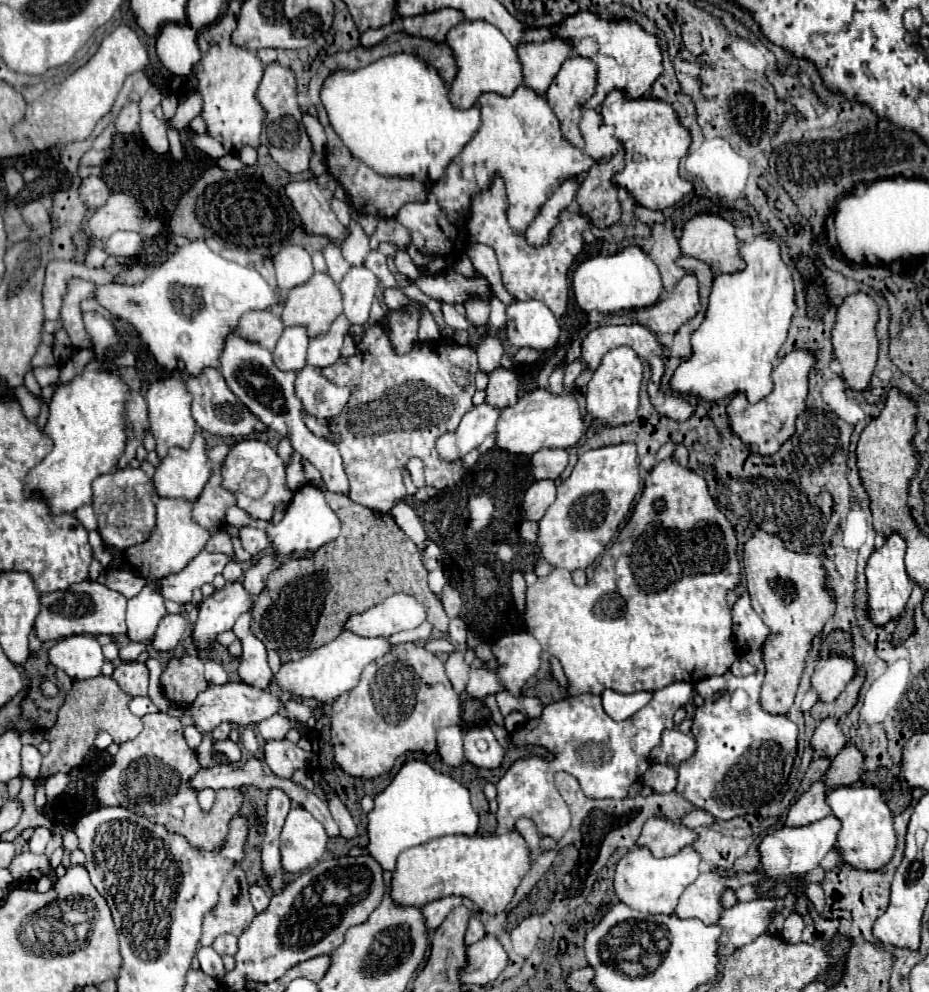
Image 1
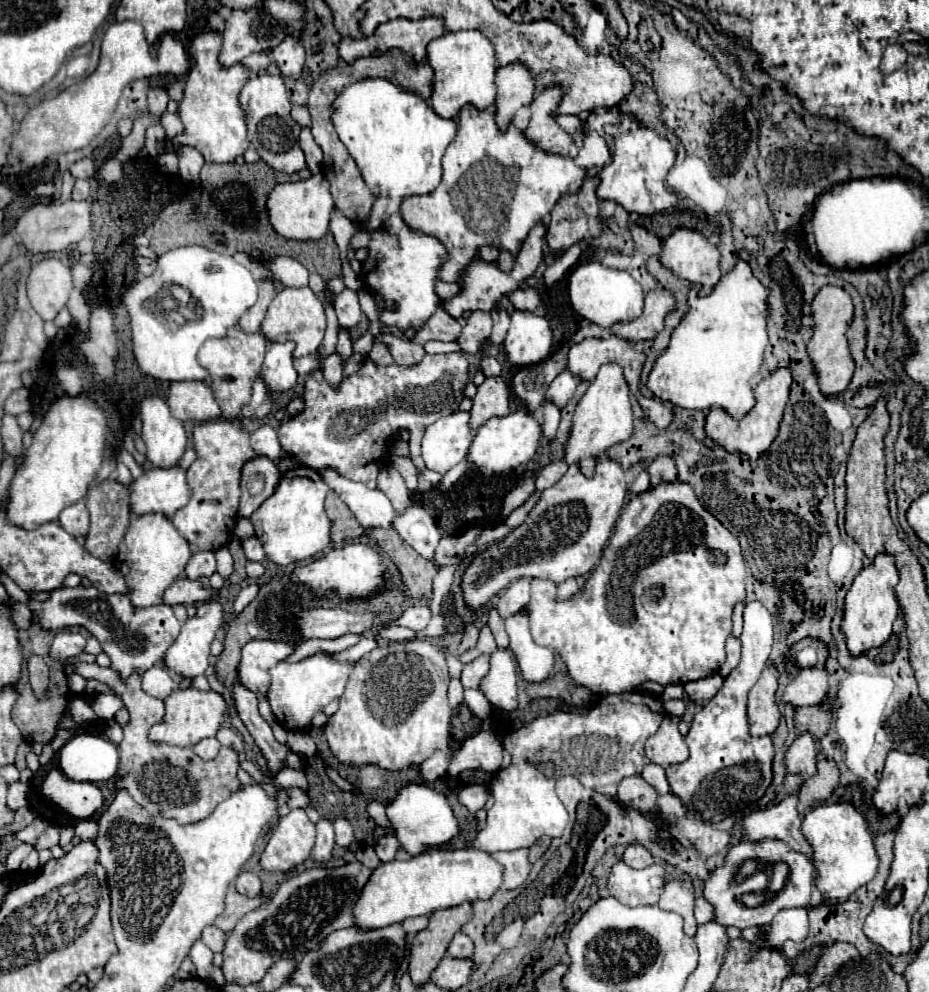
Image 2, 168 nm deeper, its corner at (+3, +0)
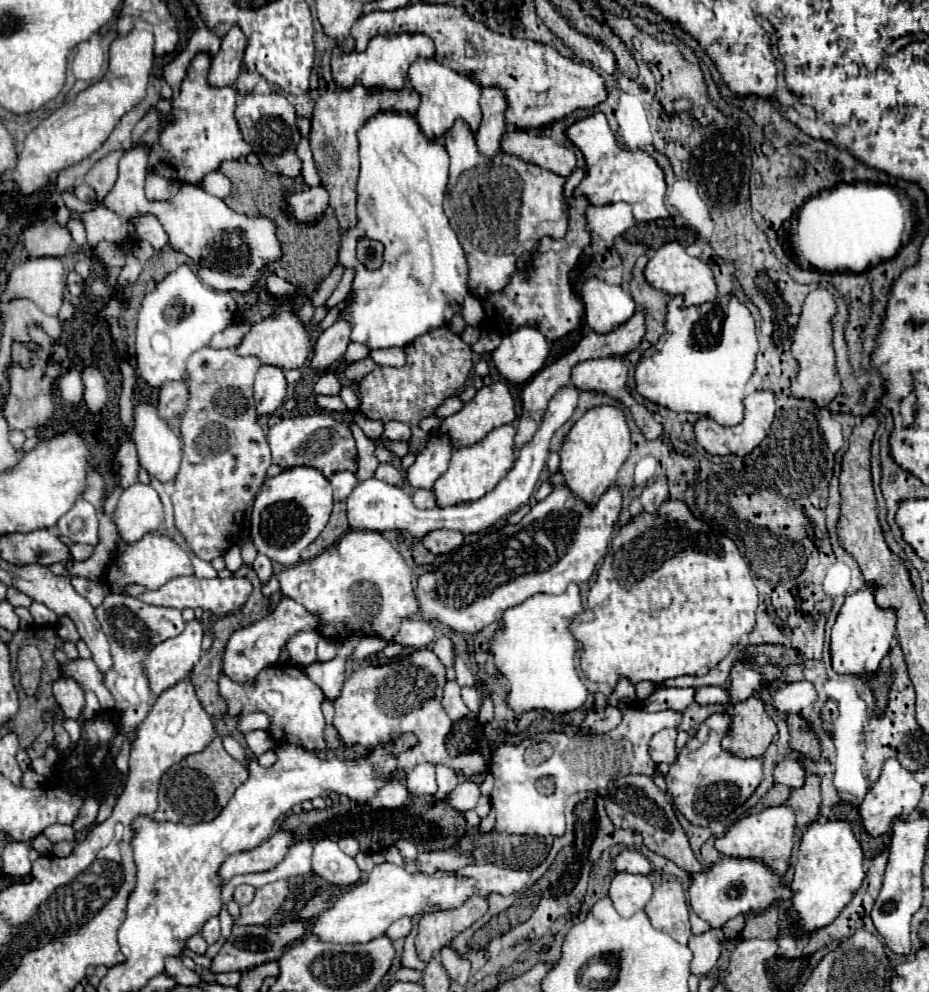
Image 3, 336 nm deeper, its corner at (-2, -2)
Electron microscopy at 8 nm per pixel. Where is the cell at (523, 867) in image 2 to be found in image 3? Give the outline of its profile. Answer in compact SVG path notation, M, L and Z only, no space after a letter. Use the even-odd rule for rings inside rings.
M484 864L484 866L464 866L456 870L458 878L474 878L476 880L476 890L478 894L490 894L490 892L498 892L498 894L514 894L520 892L528 880L530 880L530 872L526 870L512 870L512 868L500 868L494 864Z

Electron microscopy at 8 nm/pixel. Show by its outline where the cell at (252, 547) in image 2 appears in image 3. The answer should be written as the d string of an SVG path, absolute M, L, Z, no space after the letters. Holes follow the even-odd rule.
M258 554L256 556L256 560L254 560L254 572L258 574L258 578L260 578L260 582L262 584L266 584L270 578L272 578L272 562L270 562L270 558L268 556L264 556L264 554Z

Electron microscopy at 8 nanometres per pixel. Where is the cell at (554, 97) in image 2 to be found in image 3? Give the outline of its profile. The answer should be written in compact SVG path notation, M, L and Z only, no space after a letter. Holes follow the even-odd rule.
M528 130L506 132L500 140L500 152L518 156L528 164L536 164L538 168L550 170L558 176L570 176L576 166L576 156L570 148L562 148L552 138Z

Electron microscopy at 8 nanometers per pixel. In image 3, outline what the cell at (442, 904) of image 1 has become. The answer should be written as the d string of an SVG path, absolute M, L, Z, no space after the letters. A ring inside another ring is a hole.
M404 916L404 918L396 920L384 934L386 934L390 940L398 940L398 938L406 938L406 934L410 932L410 928L412 928L412 920L410 920L408 916Z

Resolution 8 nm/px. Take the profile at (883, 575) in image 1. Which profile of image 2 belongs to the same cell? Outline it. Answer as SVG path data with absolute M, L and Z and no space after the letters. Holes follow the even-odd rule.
M881 552L875 560L865 566L853 586L845 596L845 614L843 614L843 632L847 636L847 648L851 654L867 652L869 648L877 648L891 636L893 622L899 614L899 602L895 594L895 586L899 582L899 570L895 566L895 558L889 552Z

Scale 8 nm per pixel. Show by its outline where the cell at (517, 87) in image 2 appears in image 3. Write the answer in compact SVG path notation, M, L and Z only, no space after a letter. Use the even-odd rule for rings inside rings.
M500 88L482 90L482 96L480 96L482 122L476 132L476 146L478 146L478 152L486 158L492 158L496 152L500 152L500 138L506 132L506 122L504 122L506 106L508 104Z

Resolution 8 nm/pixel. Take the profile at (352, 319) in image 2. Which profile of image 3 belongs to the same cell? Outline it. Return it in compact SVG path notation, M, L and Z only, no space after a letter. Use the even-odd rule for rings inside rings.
M338 318L328 330L324 330L310 354L310 368L314 372L326 372L332 364L342 360L342 354L350 342L350 326L344 318Z

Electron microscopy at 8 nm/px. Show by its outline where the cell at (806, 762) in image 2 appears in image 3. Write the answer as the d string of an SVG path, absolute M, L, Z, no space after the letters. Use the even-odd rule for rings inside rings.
M796 758L778 762L772 770L772 776L774 776L776 784L782 784L788 788L800 788L804 784L804 778L806 778L806 774Z

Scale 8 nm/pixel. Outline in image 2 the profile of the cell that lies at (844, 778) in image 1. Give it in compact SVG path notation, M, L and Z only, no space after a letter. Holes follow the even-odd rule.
M821 756L817 762L817 774L807 778L803 788L799 790L799 810L805 812L813 804L827 800L839 784L839 774L841 772L839 772L835 760Z

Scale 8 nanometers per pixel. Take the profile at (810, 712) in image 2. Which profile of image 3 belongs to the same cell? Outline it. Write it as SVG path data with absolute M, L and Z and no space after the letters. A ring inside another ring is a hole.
M788 714L786 726L790 732L790 750L800 752L804 758L810 758L812 762L818 762L820 760L820 744L818 744L818 738L810 732L808 722L798 714Z

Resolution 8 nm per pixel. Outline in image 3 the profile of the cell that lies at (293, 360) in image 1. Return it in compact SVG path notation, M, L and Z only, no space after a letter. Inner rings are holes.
M260 366L254 382L254 400L256 412L260 416L274 414L286 400L286 378L284 370L276 366Z

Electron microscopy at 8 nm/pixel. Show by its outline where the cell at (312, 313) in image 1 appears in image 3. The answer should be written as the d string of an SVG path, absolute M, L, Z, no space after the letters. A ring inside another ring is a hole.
M282 306L272 318L266 318L250 328L250 332L236 346L238 356L256 356L262 364L278 366L280 370L292 370L304 366L312 352L312 342L306 326L298 320L298 314L288 306Z

